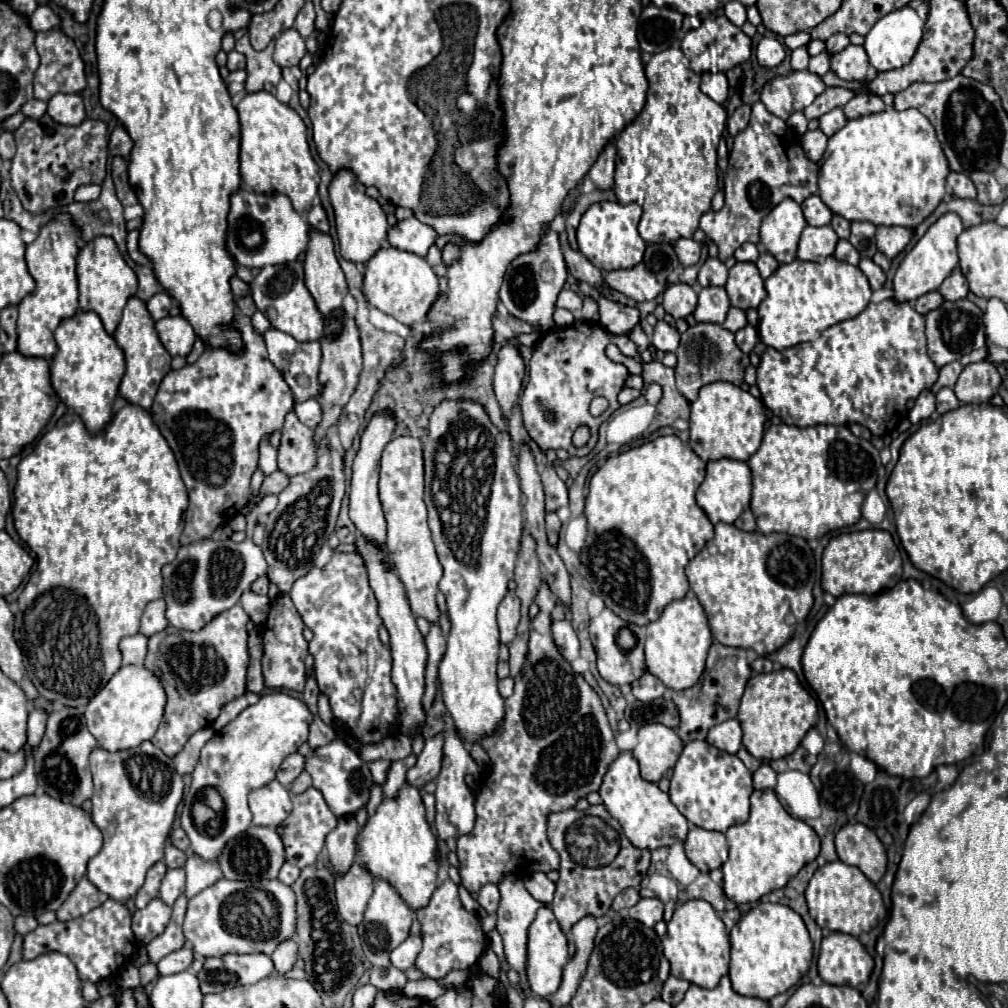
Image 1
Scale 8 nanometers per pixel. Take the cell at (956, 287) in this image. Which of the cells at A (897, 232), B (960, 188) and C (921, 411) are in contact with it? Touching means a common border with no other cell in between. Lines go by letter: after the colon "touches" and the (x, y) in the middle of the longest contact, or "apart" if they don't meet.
A: apart
B: apart
C: apart

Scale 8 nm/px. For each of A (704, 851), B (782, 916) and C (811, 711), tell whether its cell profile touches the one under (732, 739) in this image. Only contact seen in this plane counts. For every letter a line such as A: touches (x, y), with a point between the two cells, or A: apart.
A: apart
B: apart
C: touches (741, 730)

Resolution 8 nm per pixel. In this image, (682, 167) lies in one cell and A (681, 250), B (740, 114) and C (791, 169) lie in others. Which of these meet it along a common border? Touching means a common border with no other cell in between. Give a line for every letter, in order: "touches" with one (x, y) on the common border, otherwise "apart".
A: touches (682, 237)
B: touches (726, 122)
C: touches (701, 217)

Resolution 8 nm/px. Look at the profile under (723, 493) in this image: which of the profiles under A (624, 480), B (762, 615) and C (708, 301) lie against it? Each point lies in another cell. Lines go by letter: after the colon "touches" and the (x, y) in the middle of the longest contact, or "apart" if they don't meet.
A: touches (696, 500)
B: touches (723, 521)
C: apart

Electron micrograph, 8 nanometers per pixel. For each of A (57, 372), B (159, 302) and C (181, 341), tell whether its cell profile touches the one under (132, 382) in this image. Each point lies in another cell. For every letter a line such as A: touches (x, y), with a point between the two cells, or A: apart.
A: touches (124, 361)
B: touches (149, 312)
C: touches (161, 341)

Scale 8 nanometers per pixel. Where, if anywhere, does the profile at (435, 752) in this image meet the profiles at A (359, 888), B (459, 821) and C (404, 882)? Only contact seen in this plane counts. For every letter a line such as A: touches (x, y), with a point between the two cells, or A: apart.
A: apart
B: touches (442, 756)
C: touches (406, 778)

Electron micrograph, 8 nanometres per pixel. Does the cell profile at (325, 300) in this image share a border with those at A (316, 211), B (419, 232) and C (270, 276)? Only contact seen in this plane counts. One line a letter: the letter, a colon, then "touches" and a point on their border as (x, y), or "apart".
A: touches (319, 230)
B: apart
C: touches (313, 298)

